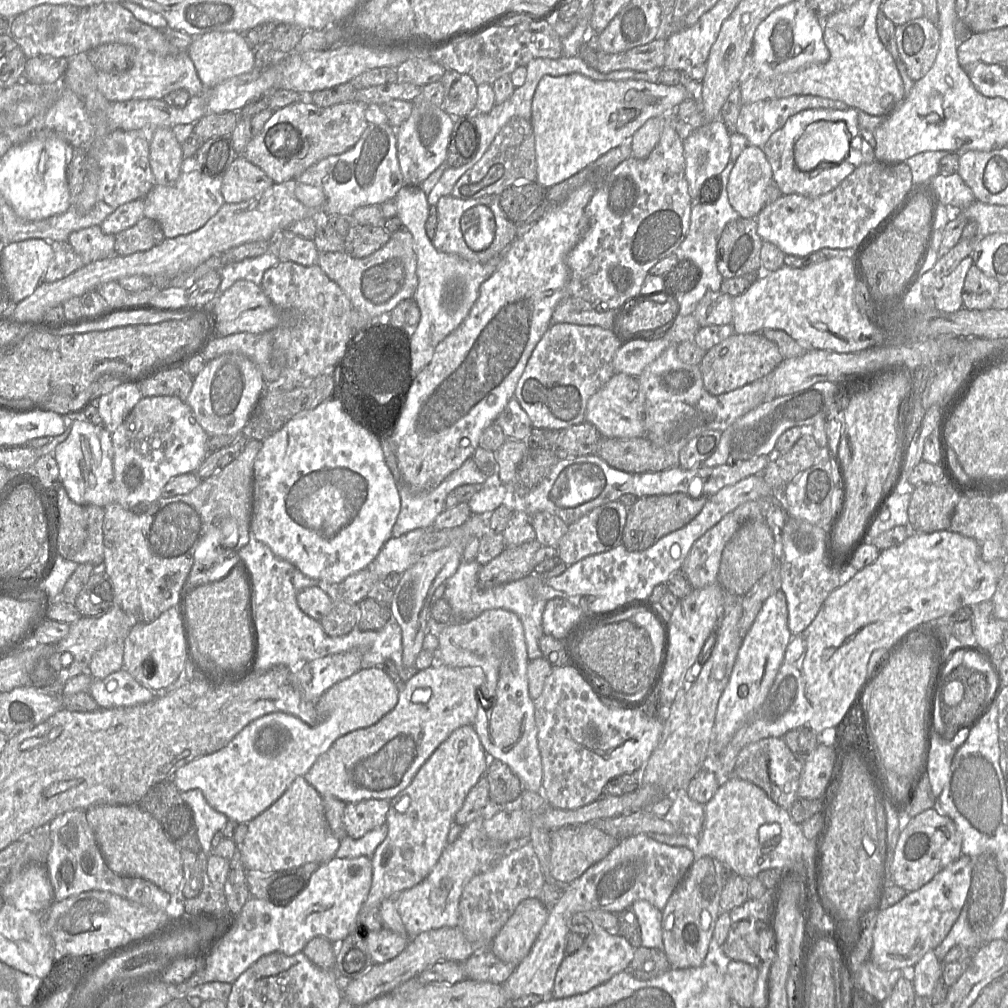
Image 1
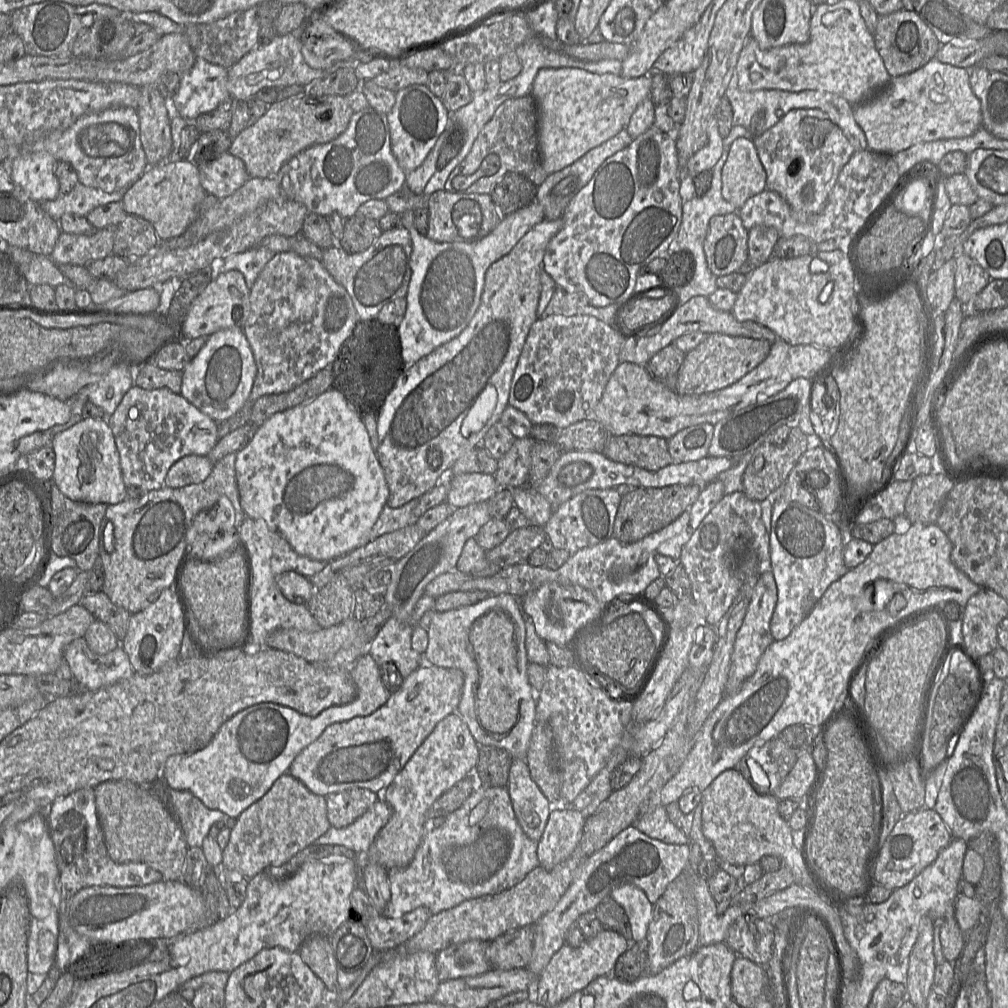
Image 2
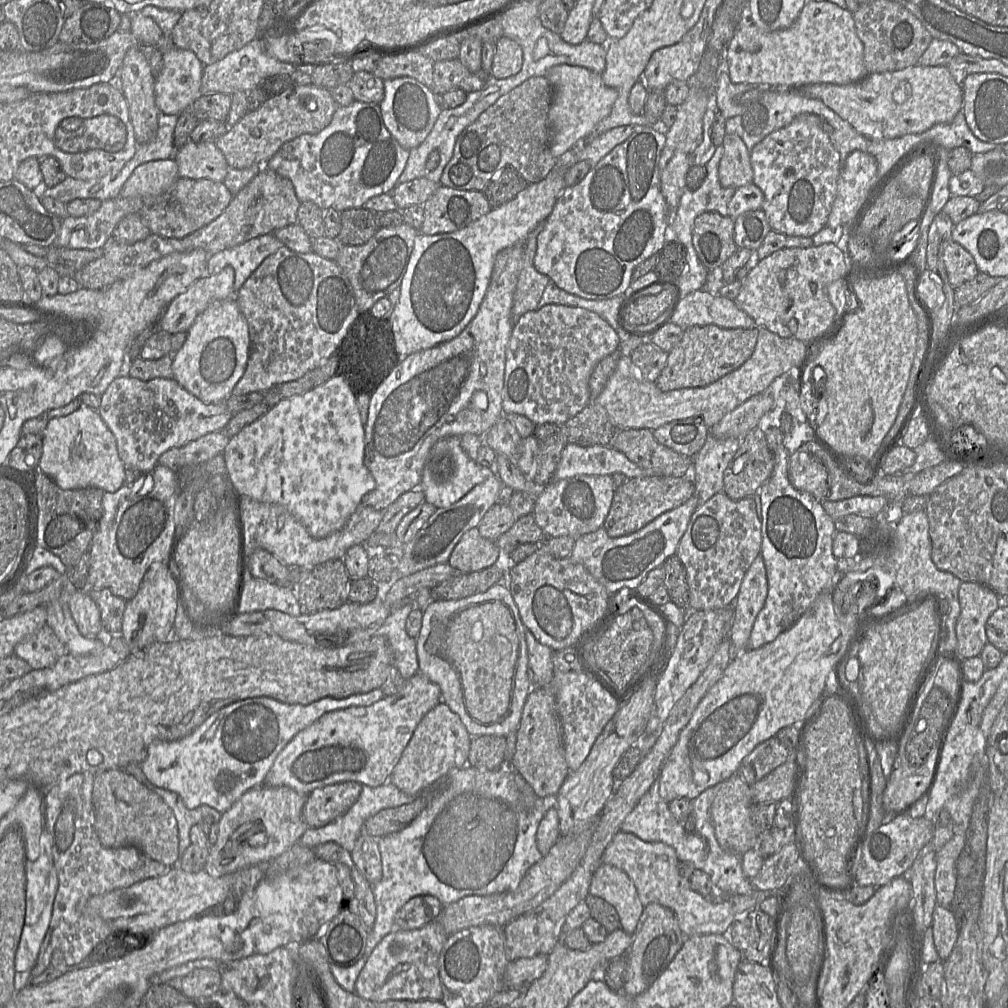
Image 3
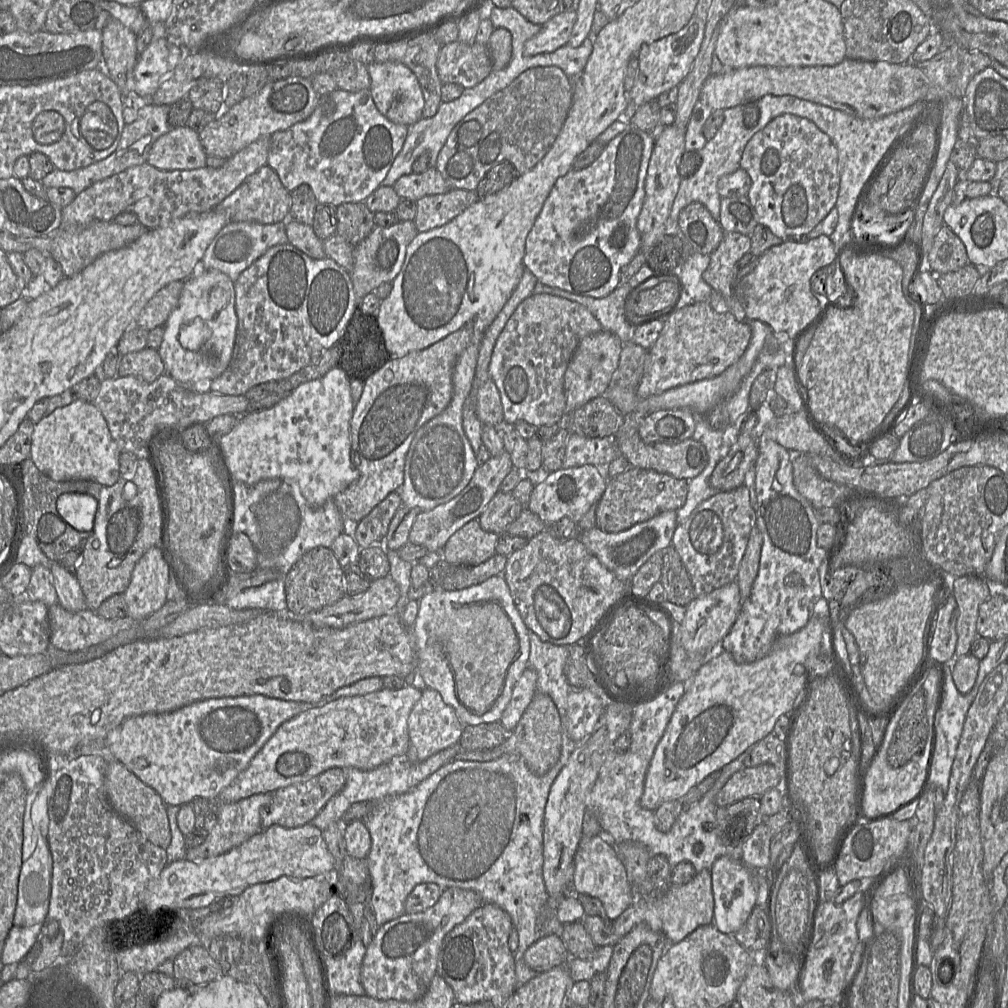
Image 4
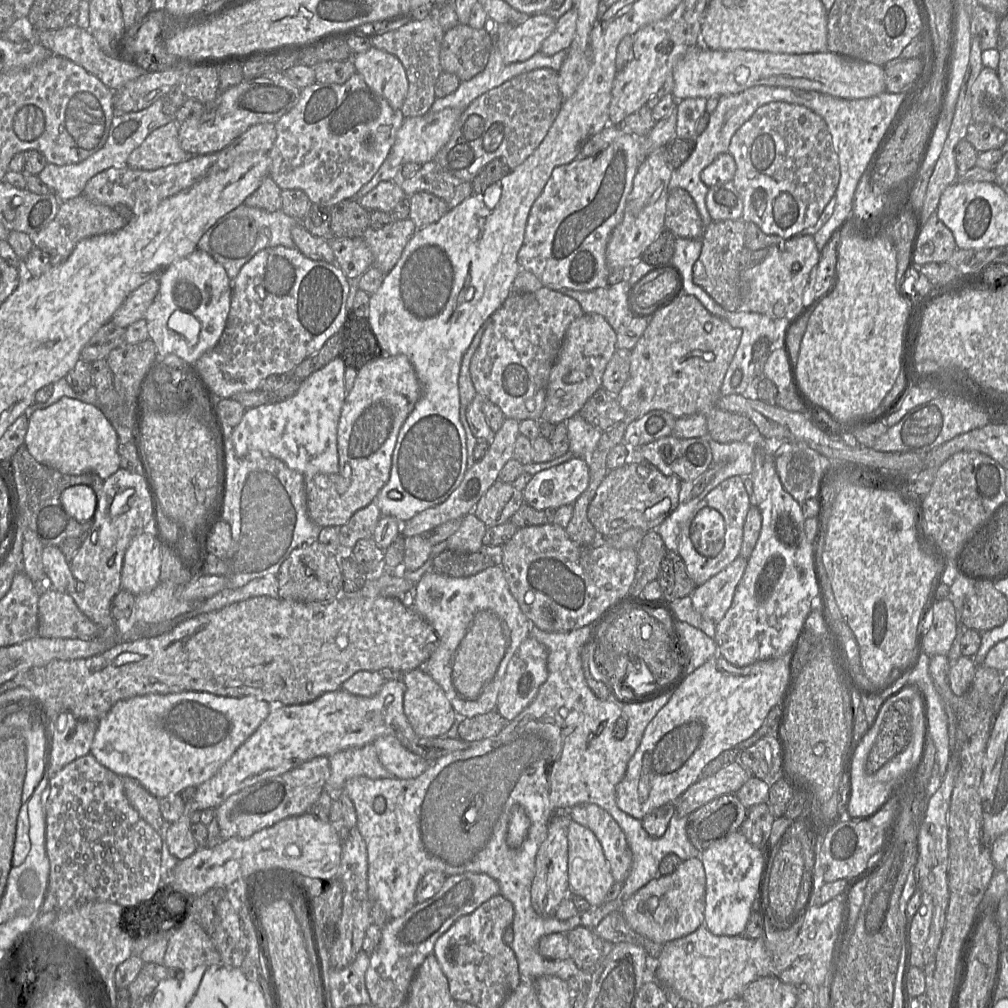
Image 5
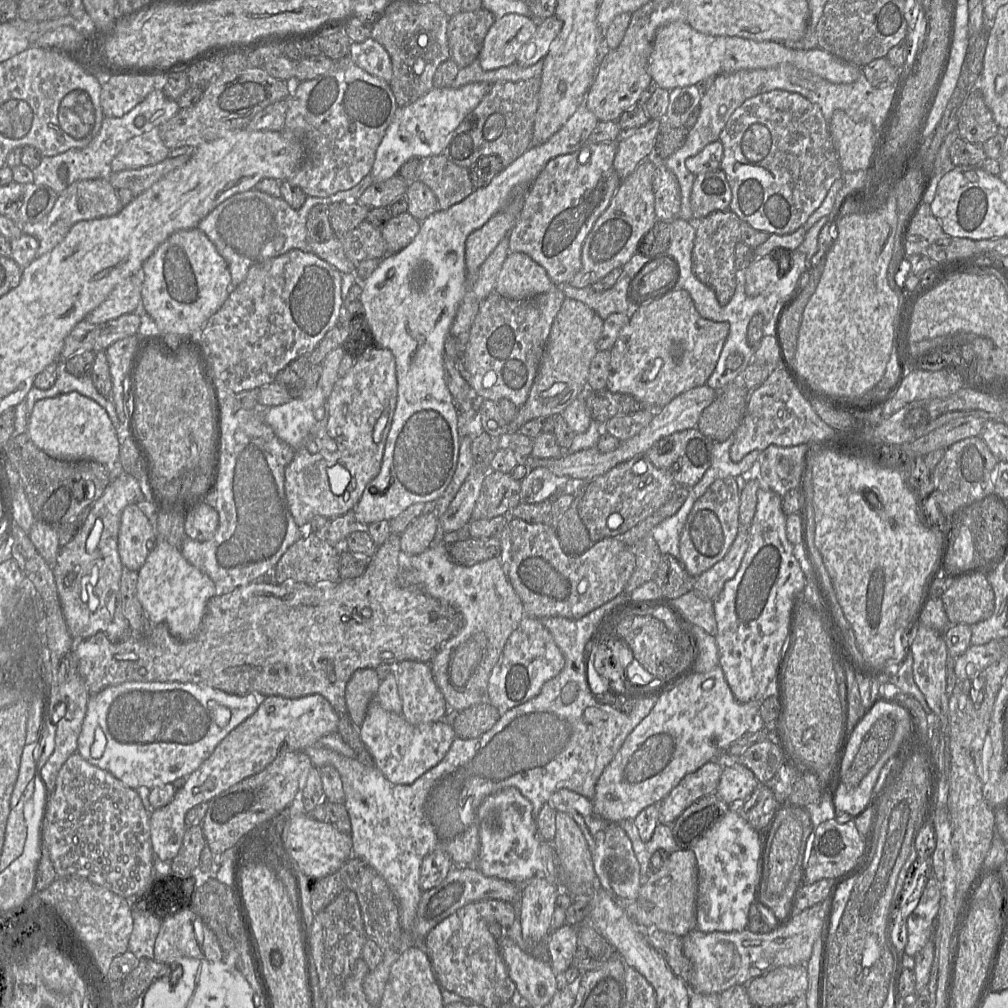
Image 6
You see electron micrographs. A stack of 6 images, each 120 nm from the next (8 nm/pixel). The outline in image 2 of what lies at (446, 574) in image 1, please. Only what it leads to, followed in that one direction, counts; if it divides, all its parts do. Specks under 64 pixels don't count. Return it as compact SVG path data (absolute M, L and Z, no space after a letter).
M488 501L456 508L452 515L428 532L409 553L394 563L392 579L384 600L391 608L394 618L412 624L412 614L417 602L424 595L426 586L439 575L456 569L465 543L476 537L490 519Z

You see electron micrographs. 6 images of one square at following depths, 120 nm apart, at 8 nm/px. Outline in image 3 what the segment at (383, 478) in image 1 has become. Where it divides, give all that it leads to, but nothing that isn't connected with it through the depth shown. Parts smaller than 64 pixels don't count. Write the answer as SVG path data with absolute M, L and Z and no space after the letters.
M335 375L322 385L304 394L280 401L277 405L271 407L261 418L245 426L239 433L229 439L222 454L225 458L230 490L240 504L242 496L247 496L260 502L282 505L305 526L310 535L315 538L327 537L344 526L362 503L364 496L375 488L375 479L364 464L364 439L364 425L357 405L357 398L350 392L346 381L342 377Z

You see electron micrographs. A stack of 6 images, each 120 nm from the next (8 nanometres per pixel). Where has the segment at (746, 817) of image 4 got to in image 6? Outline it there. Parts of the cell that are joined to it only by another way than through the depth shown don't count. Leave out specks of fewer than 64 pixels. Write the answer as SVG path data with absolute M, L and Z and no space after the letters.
M715 793L701 797L671 825L676 843L682 849L692 850L695 844L734 807Z

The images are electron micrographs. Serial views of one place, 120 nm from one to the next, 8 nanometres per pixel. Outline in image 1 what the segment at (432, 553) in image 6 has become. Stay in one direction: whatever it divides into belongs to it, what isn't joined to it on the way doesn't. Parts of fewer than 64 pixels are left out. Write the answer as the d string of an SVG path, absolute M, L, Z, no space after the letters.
M486 610L479 616L444 627L438 634L436 662L450 667L480 667L486 679L478 689L478 711L473 727L481 745L490 760L499 760L506 764L519 778L523 790L541 792L543 769L538 747L537 725L535 722L534 701L529 696L527 666L529 659L524 637L523 625L519 617L508 610Z

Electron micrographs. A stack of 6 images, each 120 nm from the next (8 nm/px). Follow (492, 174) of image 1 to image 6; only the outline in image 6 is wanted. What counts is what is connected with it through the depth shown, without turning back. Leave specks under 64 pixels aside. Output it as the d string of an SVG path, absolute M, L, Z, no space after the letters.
M540 76L519 81L497 82L491 85L477 107L451 134L442 155L454 164L467 169L480 157L488 155L498 155L504 167L511 164L532 147L540 86Z

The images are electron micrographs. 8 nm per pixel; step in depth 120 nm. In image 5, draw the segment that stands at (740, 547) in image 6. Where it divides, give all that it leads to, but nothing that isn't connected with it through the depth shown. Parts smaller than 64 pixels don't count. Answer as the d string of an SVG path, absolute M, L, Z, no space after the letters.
M739 555L722 571L696 586L690 595L693 608L717 624L730 608L746 566L747 560Z

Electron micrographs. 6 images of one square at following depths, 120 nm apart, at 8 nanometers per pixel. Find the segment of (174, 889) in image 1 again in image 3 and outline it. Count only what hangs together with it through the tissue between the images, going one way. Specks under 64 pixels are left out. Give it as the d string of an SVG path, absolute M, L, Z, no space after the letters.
M110 769L97 774L93 785L93 805L96 815L95 830L104 847L133 846L167 867L178 865L181 854L177 819L165 801L135 776L125 769Z

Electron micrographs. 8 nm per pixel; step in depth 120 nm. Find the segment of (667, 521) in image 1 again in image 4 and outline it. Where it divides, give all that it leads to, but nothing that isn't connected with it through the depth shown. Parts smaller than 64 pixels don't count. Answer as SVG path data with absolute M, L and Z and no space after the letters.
M630 467L618 476L608 478L606 489L596 503L596 526L605 532L617 533L665 511L677 511L686 501L688 481L650 469Z

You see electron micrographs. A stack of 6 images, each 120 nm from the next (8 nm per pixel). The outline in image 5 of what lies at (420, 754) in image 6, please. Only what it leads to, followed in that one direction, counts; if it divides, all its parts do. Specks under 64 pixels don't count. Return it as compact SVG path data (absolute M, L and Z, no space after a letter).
M380 736L372 744L382 765L397 779L418 777L431 765L431 762L404 747L394 736Z

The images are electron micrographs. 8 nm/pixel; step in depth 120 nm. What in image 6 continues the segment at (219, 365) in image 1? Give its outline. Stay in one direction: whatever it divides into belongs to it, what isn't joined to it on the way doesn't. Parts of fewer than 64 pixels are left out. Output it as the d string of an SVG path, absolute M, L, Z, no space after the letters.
M192 228L177 231L161 243L144 262L142 273L142 307L160 332L155 335L156 341L175 342L177 350L182 346L196 350L208 319L221 308L230 294L231 275L225 259L199 228Z

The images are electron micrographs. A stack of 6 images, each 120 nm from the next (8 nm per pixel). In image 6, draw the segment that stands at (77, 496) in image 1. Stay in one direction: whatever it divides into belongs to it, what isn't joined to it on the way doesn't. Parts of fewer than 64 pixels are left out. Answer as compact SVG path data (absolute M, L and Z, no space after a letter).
M75 391L37 401L28 420L27 432L39 449L56 459L93 460L104 465L108 471L113 470L120 460L119 437L109 415L97 402Z

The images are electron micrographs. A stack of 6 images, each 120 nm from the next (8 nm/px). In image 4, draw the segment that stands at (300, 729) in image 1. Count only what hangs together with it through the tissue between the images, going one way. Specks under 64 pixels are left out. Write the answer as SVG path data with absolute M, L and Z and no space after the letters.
M372 676L341 687L314 703L265 695L209 698L169 713L127 718L108 733L106 745L111 755L156 790L166 805L189 804L197 797L215 800L248 767L282 723L338 698L365 695L383 687L383 679Z

